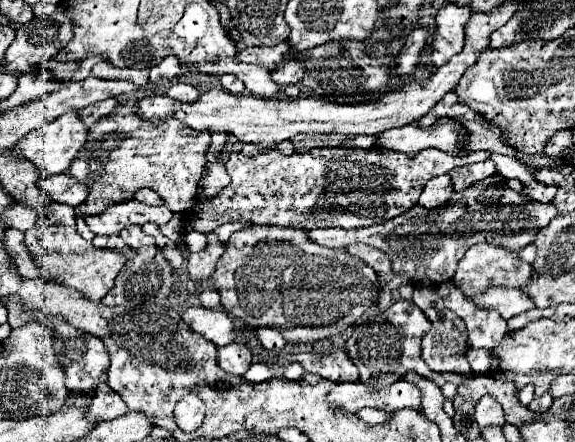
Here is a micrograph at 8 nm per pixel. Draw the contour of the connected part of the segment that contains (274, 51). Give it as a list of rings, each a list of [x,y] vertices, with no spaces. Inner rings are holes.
[[[283,41],[275,47],[249,47],[249,49],[243,49],[241,53],[235,55],[235,59],[239,59],[241,63],[255,63],[255,65],[273,69],[281,59],[287,57],[287,53],[289,53],[289,43]]]

